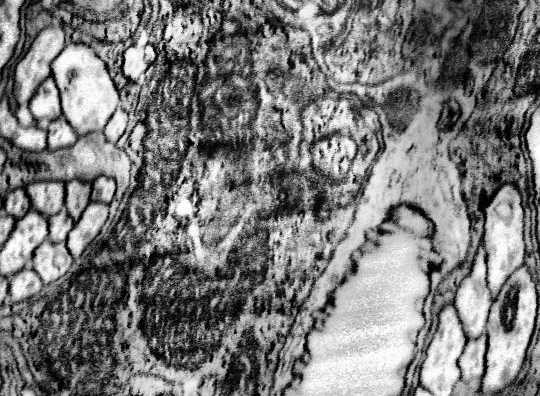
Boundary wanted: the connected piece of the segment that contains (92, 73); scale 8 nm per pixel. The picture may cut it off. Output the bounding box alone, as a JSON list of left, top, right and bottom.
[52,43,118,135]

